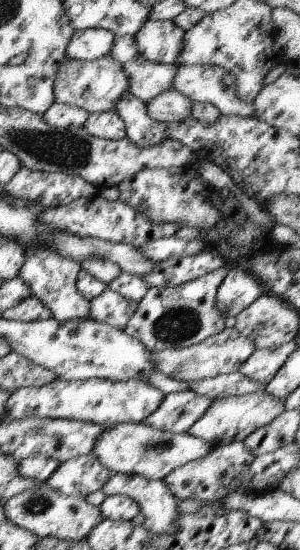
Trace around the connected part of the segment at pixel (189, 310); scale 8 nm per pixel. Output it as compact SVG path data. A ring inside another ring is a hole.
M223 266L175 287L149 287L138 301L124 332L151 353L167 348L189 347L221 333L225 317L215 309L214 297L227 272L227 266Z

